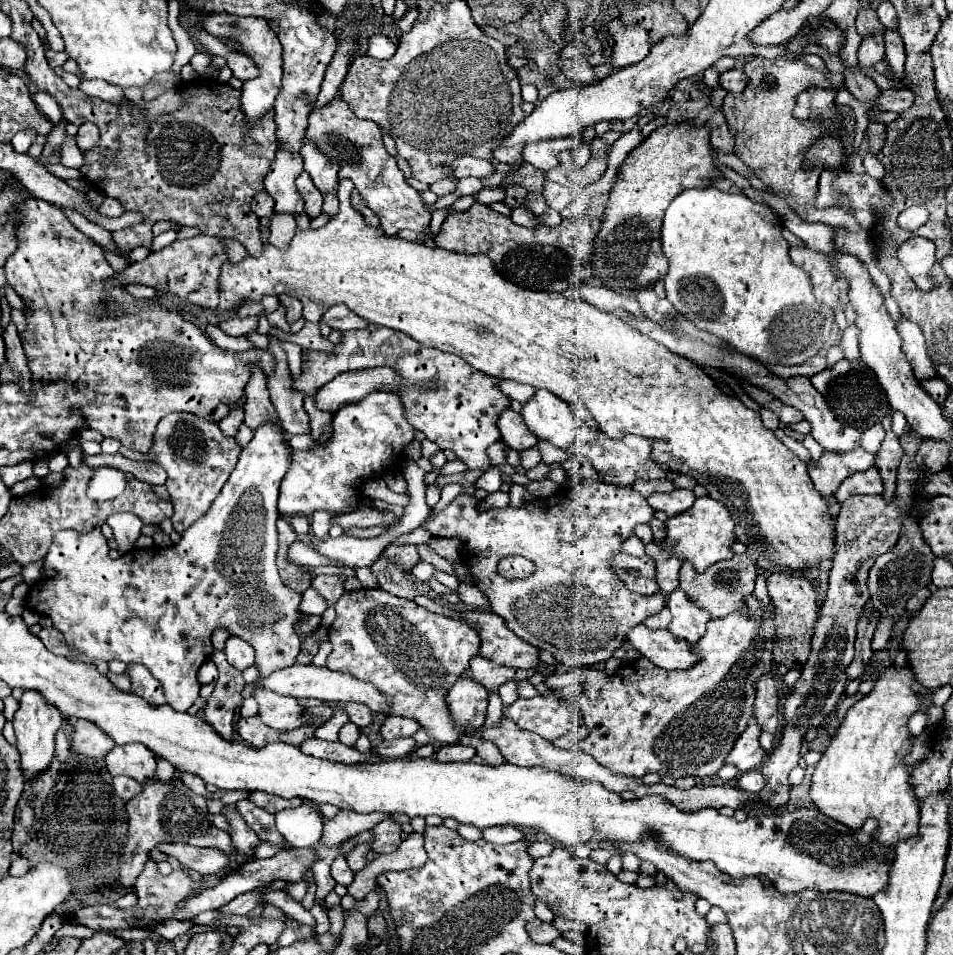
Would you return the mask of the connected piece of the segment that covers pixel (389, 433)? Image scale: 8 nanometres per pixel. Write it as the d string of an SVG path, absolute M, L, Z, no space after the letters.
M374 391L360 403L346 403L334 413L334 433L328 445L314 451L294 451L292 465L280 485L278 511L282 515L312 517L316 509L350 511L360 501L360 487L376 475L388 473L404 445L414 439L414 427L406 423L402 401L396 393Z

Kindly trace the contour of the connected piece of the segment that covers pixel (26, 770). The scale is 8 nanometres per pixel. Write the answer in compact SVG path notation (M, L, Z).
M24 691L20 709L14 717L14 731L16 731L16 747L20 751L20 767L26 781L32 781L42 771L46 771L54 757L54 735L62 727L62 715L56 707L50 707L36 691Z

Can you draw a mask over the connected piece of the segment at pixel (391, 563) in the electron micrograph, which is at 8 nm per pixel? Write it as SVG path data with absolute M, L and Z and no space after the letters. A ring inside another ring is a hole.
M390 545L382 557L372 565L380 589L413 600L418 595L416 584L411 580L408 569L420 561L416 545Z

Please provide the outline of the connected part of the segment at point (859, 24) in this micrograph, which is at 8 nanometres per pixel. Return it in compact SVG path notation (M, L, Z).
M870 3L862 9L858 9L858 15L856 15L856 31L862 35L862 37L866 37L868 33L872 33L872 31L880 31L880 29L884 29L882 27L882 23L878 21L878 17L876 17L876 11L870 7Z

